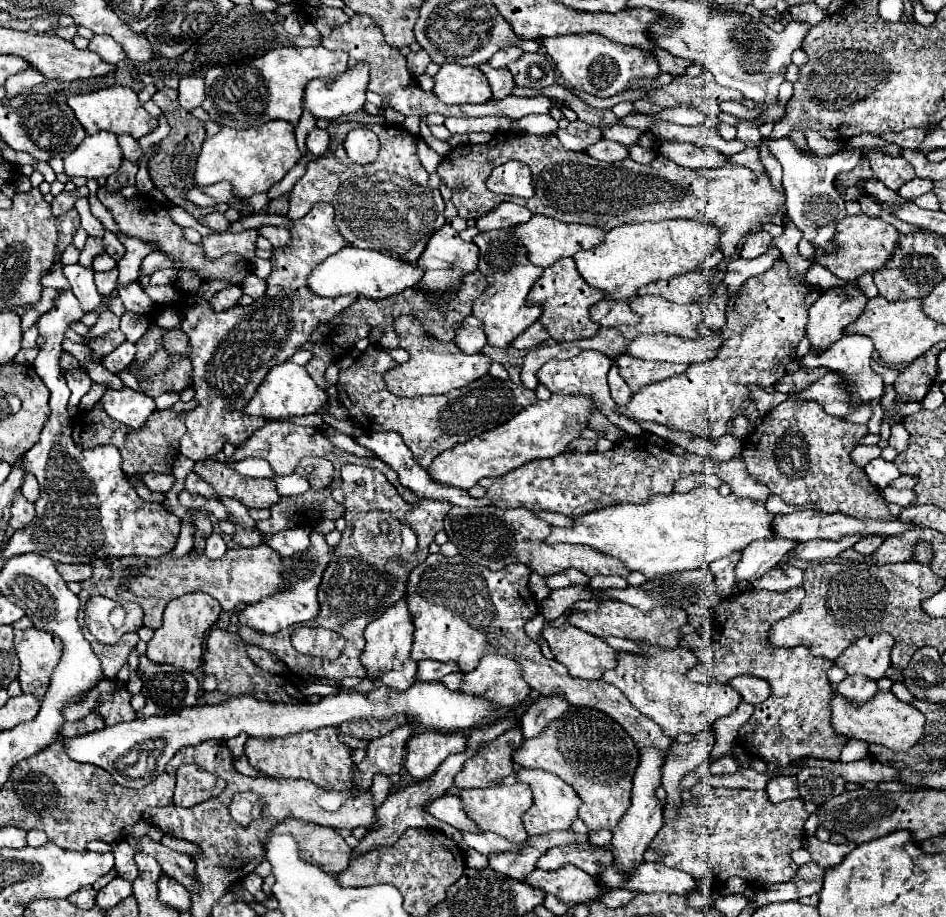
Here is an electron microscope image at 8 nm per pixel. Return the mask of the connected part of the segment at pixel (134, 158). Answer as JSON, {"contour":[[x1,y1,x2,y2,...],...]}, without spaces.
{"contour":[[119,135,119,145,123,147,123,153,125,153,127,161,131,161,131,163,137,163,137,161,141,159,143,151,141,151,141,147,139,147,137,139,133,139,131,135]]}

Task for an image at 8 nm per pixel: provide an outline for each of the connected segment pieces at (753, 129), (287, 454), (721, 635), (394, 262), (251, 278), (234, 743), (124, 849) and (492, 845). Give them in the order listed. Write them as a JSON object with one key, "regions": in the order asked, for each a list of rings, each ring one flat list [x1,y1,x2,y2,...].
{"regions":[[[741,121,737,125,737,139,743,141,743,143,751,143,751,145,757,145,761,141,761,135,759,135,759,123,753,123,753,121]],[[269,421,267,425,263,425,261,429,257,429,243,445,239,445,233,453,233,457,227,457,227,461,231,463,237,463,245,457,261,457,265,459,271,469,275,471,275,475,289,475,293,473,293,469,297,467,297,463,303,459,303,457,309,457,309,455,319,455,319,457,325,457,329,459,335,469,339,469,341,465,345,463,357,463,363,467,371,467,371,469,379,469,382,473,385,473,385,477,391,481,391,485,399,491,399,495,407,501,407,503,417,503,417,497,399,483,397,473,391,469,386,463,380,459,363,459,363,457,355,457,353,453,347,453,347,451,341,451,339,447,335,447,319,429,315,427,299,427,299,425,293,425,293,423,279,423,279,421]],[[795,587,787,593,747,589,723,599,715,607,715,659,707,665,699,663,689,671,689,679,697,683,727,683,731,677,742,674,753,675,769,683,771,695,761,705,755,705,755,713,739,729,737,741,745,751,751,751,751,755,763,759,765,763,773,763,779,769,805,755,839,761,841,749,848,741,833,731,829,721,833,687,827,679,827,669,833,663,823,657,813,657,807,647,777,649,767,641,771,625,793,613,803,597,805,591]],[[345,247,339,253,327,257,321,265,313,269,309,275,309,289,321,297,337,297,337,295,367,295,371,299,381,299,389,295,397,295,405,291,407,287,413,287,421,281,423,269,419,269,413,263,407,263,403,259,393,259,389,255,371,251,371,249,359,249,359,247]],[[249,273,249,275,243,279,243,283,241,283,241,291,243,291,245,295,253,297,253,299,259,299,259,297,265,293,265,287,267,287,267,283,265,283,263,279,255,277,253,273]],[[241,733,239,737,235,737,235,739,229,739,227,741,227,747,231,749,231,753,233,753,233,757,241,757,241,749,245,747,245,741,247,741,249,737,247,737,247,733]],[[123,839,113,843,113,855,115,855,115,869,119,873,119,877,127,881,135,881,139,875,137,865,135,865,135,851,125,845]],[[459,831,459,833,463,835,463,839,465,839,465,843,467,843,469,847,477,849,477,851,479,851,479,853,483,853,483,855,499,853,499,851,505,851,505,849,507,849,507,851,513,851,513,849,521,847,521,845,515,845,515,843,511,843,511,841,503,839,503,837,495,835,495,833,487,833,487,831,473,833,473,835,463,833,463,831]]]}

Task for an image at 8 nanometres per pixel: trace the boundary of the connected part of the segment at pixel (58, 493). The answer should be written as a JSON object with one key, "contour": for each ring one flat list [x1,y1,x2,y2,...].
{"contour":[[59,291,55,297,55,305,51,311,47,311,39,319,39,335,45,339,45,345,39,349,39,355,33,363,33,369,37,375,43,379,47,385,51,397,49,397,49,407,51,407,51,417,47,419,47,425,41,431,39,441,25,453,25,463,23,467,29,469,41,489,41,497,35,503,35,519,29,527,15,531,15,535,9,539,3,557,5,561,13,555,23,555,23,553,37,553,43,557,49,557,55,563,93,563,99,557,125,557,125,555,137,555,137,557,159,557,169,553,179,535,179,517,167,511,161,503,147,503,143,501,135,489,131,489,125,473,121,471,121,455,119,449,113,445,103,445,97,449,81,449,73,443,71,439,71,419,67,413,67,401,69,401,69,387,65,383,65,377,59,367,59,355,63,353,61,343,63,343,63,333,69,329,73,321,79,321,83,317,83,309,79,301,75,301,75,295,71,291]]}

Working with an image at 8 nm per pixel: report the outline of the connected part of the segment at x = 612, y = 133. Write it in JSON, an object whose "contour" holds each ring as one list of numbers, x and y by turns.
{"contour":[[613,125,611,129,603,131,603,137,607,140,623,143,624,146,629,146,635,143,645,131,643,129,635,129,635,127,625,127,625,125]]}

